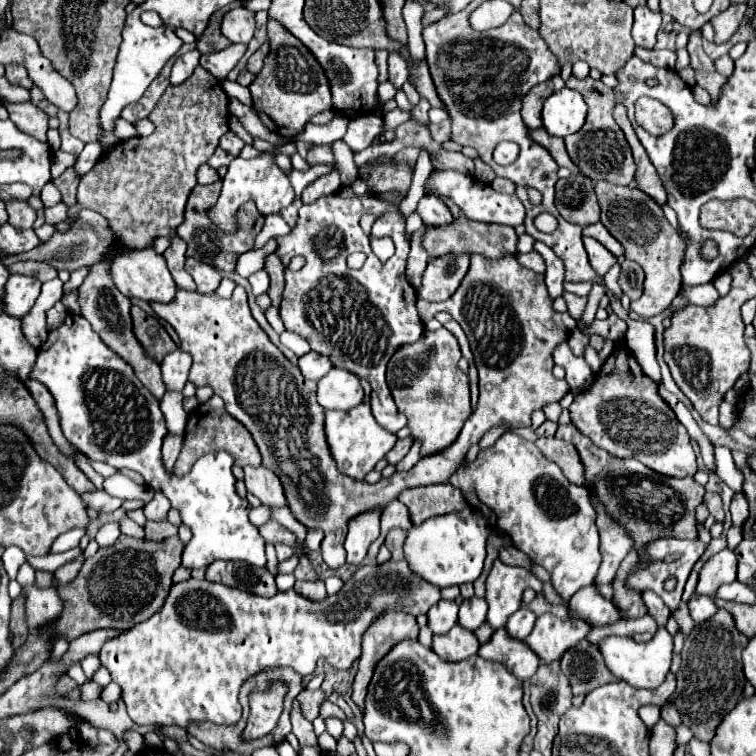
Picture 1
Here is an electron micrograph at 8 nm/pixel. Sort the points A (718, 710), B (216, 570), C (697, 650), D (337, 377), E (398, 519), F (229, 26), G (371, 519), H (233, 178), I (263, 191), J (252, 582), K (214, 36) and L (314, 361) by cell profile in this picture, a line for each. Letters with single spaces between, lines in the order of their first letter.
A C
B J
D
E
F
G
H I
K
L

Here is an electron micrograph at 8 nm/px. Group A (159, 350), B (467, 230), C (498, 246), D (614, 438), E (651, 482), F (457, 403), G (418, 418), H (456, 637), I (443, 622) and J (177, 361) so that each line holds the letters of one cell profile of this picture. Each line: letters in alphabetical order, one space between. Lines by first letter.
A
B C
D
E
F G
H
I
J

